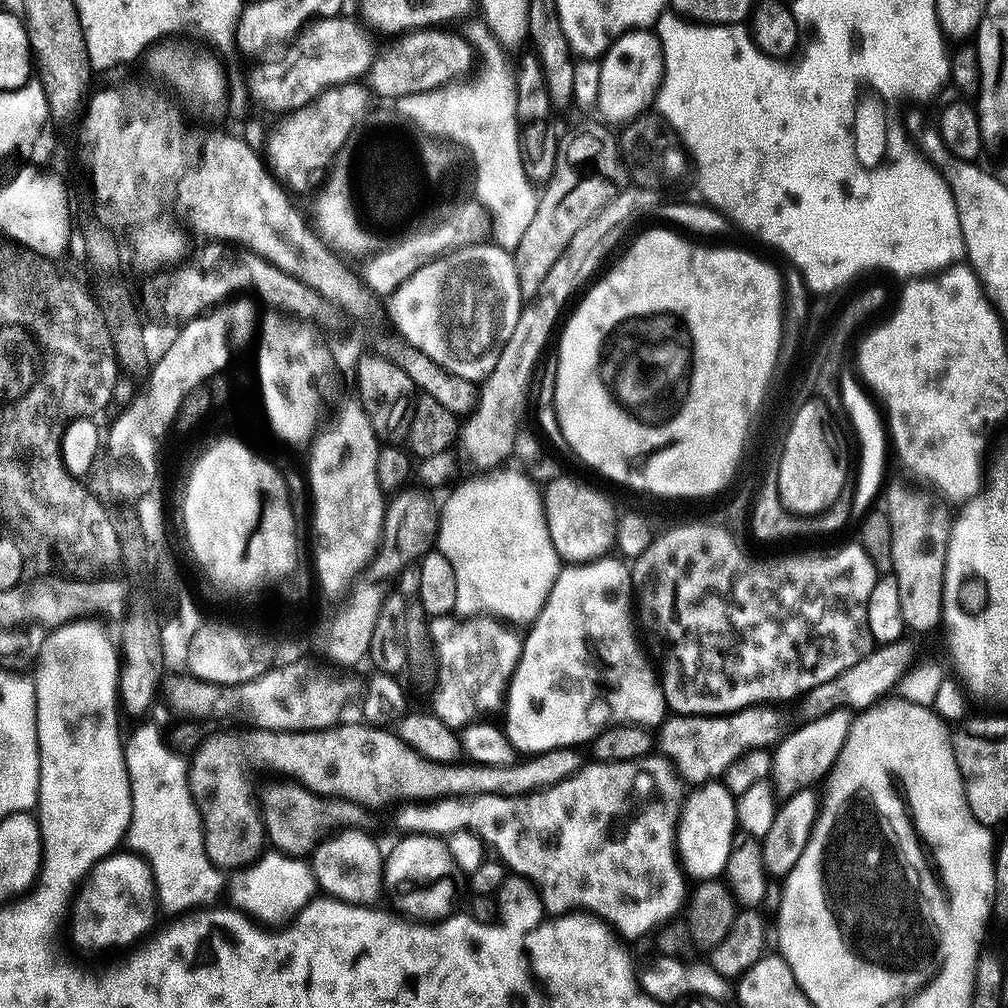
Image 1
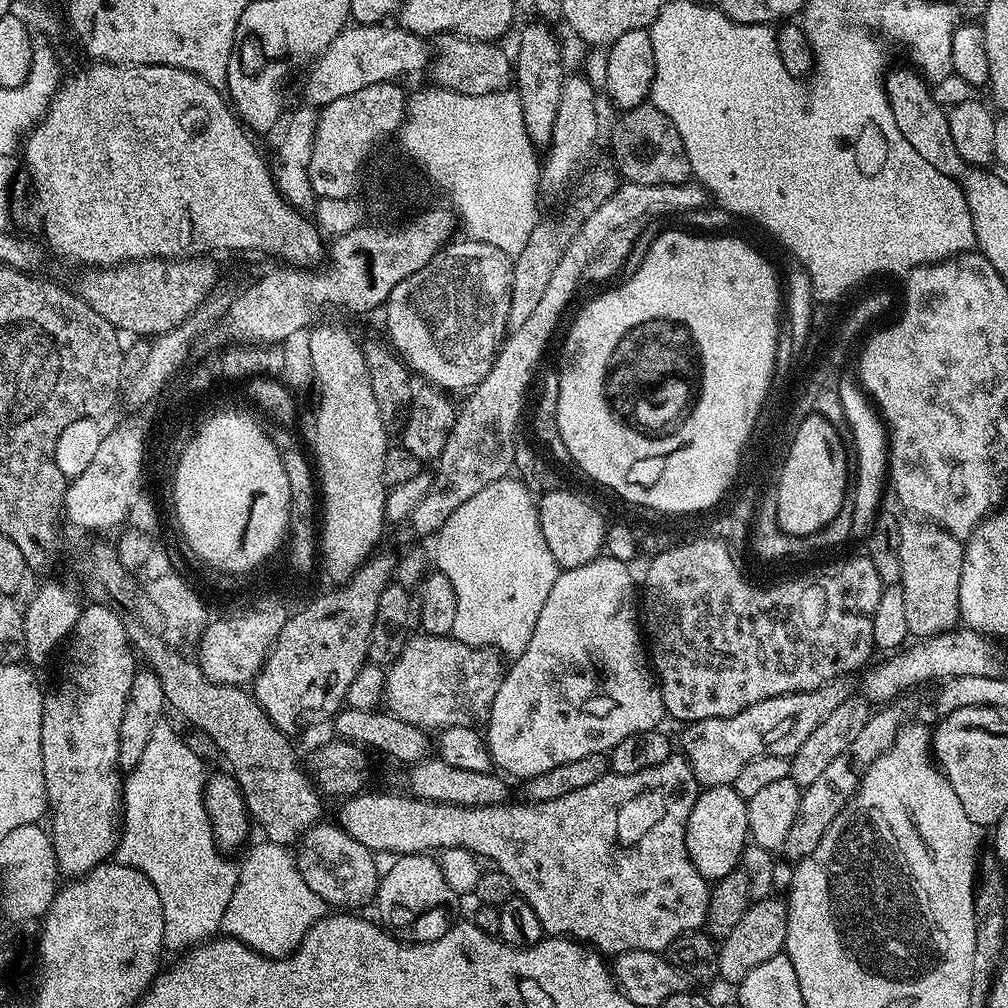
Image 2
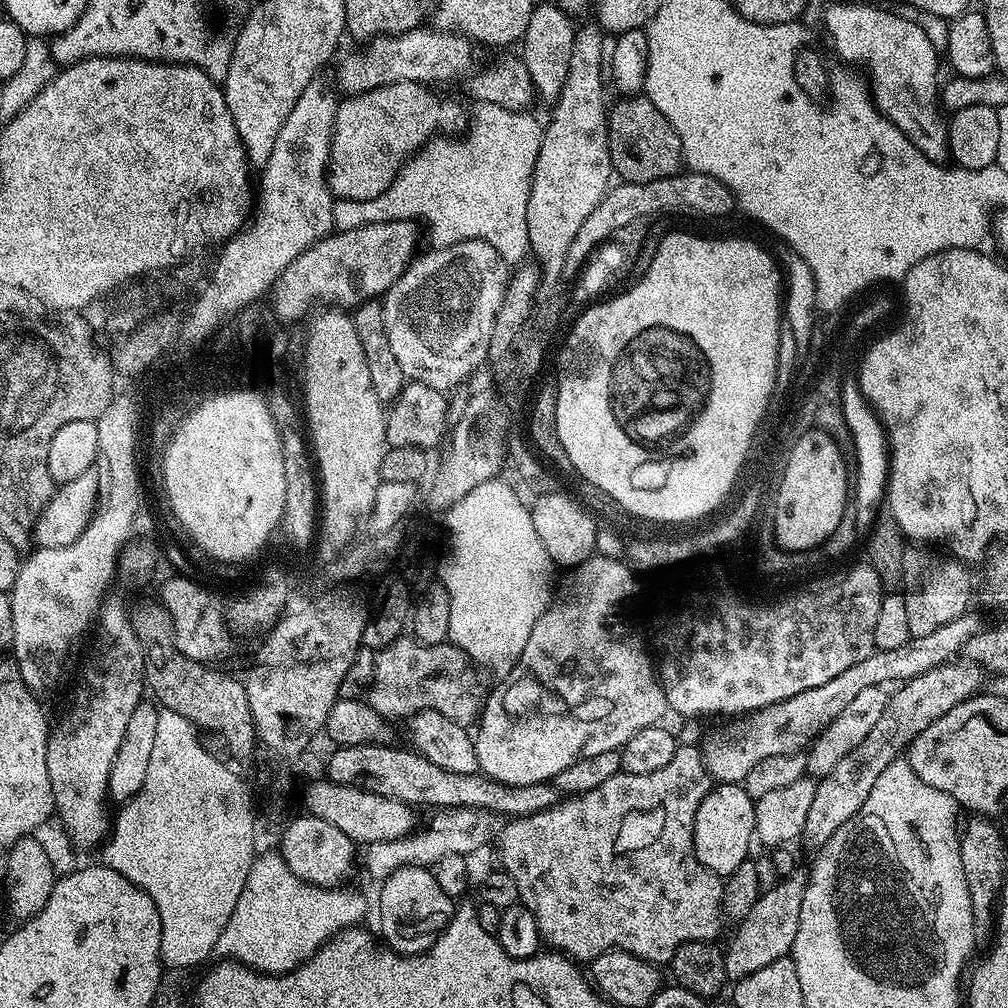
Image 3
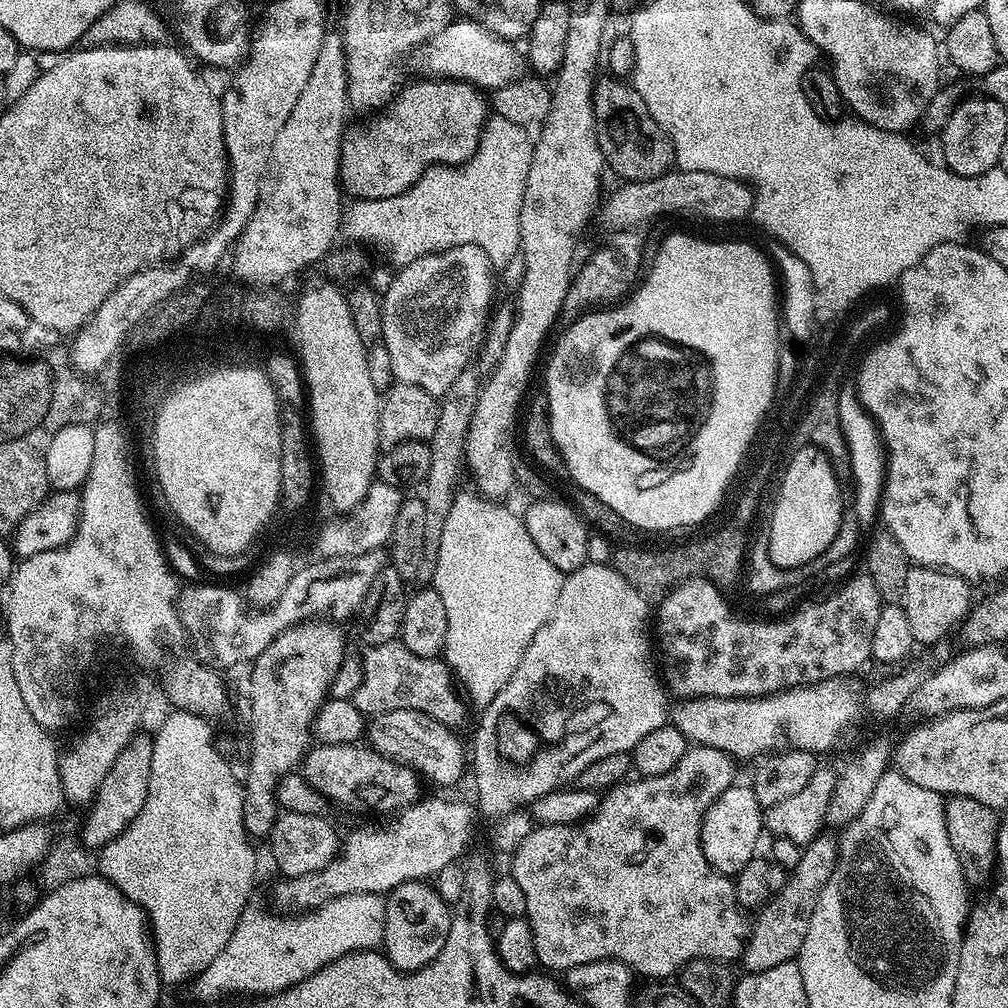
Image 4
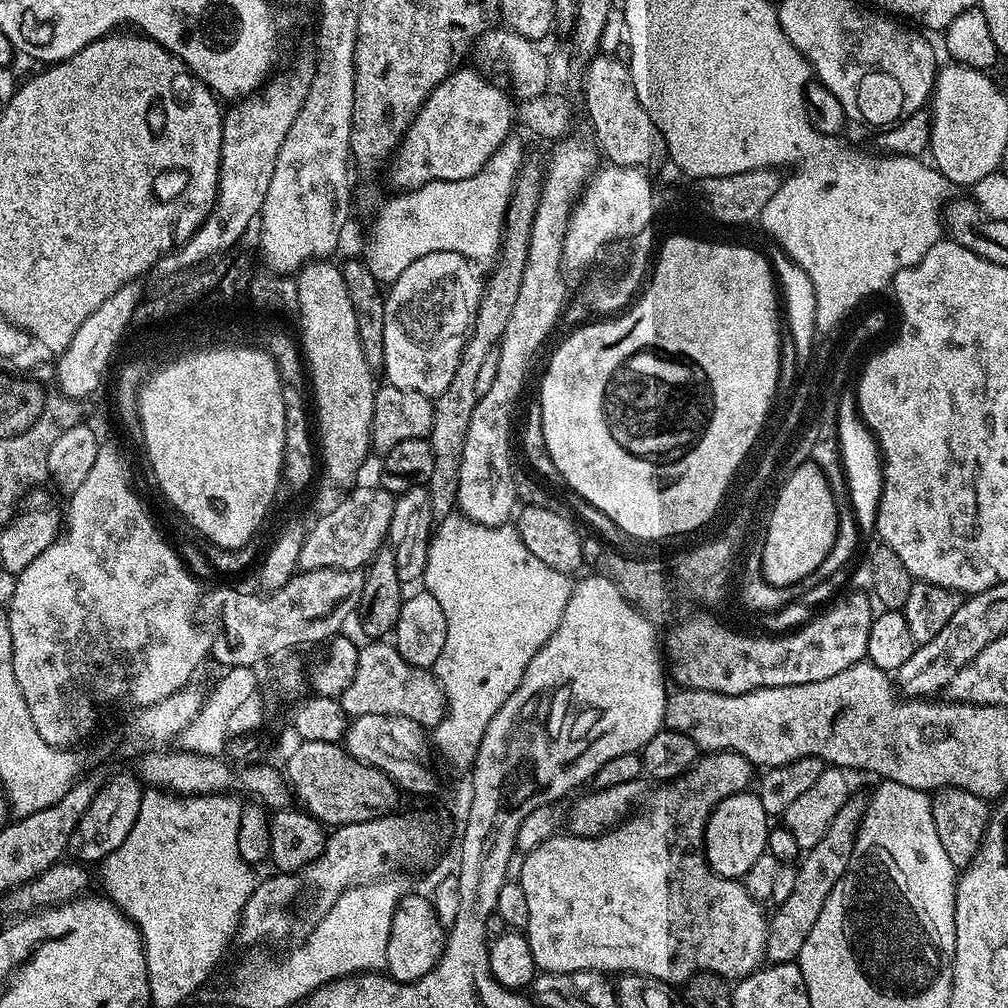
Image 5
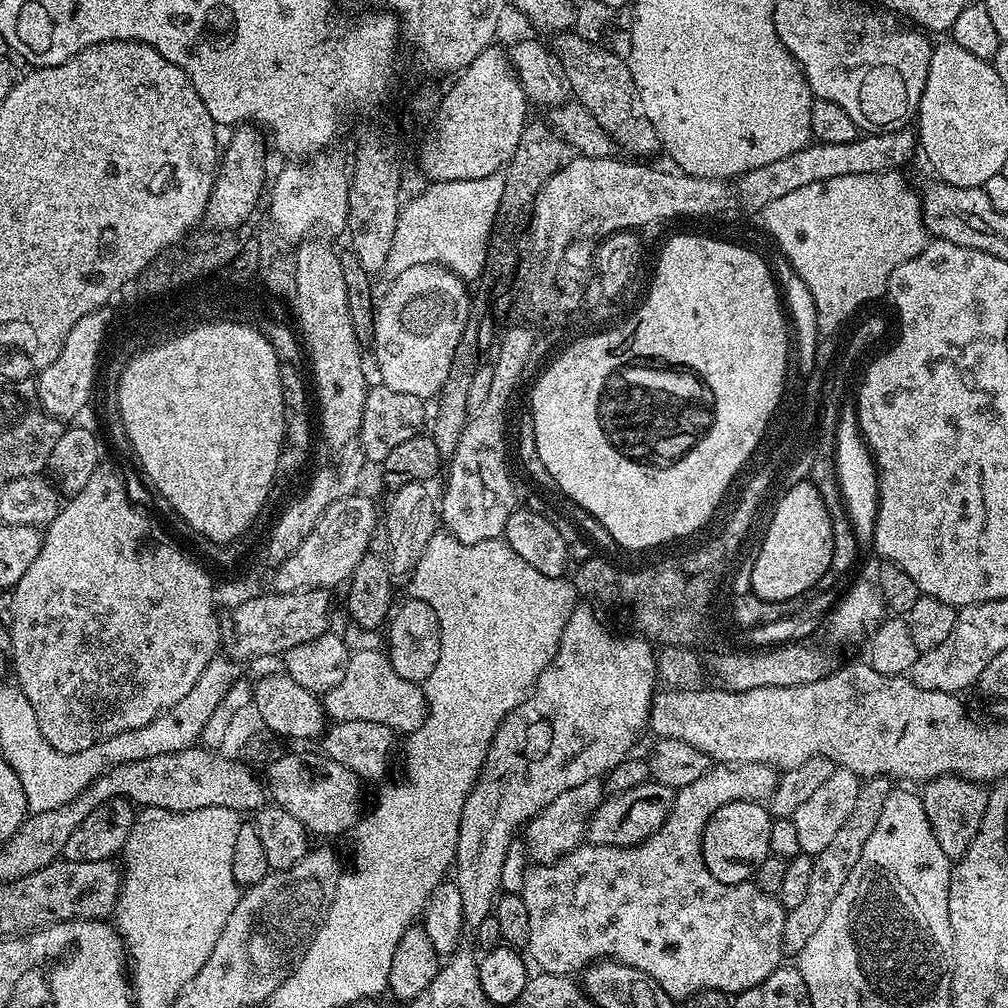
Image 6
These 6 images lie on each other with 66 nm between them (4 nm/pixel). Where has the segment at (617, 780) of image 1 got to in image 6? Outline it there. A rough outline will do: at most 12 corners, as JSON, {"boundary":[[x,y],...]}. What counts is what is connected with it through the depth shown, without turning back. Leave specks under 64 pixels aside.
{"boundary":[[709,767],[632,847],[524,876],[541,972],[607,959],[674,1001],[781,967],[786,910],[704,827],[777,769]]}

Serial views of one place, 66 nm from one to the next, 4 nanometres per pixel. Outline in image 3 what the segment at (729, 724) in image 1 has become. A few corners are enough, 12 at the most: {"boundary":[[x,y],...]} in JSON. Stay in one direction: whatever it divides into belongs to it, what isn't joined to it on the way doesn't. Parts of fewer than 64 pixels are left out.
{"boundary":[[965,614],[702,744],[713,781],[743,784],[764,758],[803,753],[866,686],[949,663],[980,620]]}

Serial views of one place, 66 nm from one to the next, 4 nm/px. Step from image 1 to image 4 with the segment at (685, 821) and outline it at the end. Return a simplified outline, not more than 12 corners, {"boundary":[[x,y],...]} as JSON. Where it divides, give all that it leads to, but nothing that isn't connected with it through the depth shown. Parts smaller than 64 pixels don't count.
{"boundary":[[733,783],[706,810],[700,845],[732,878],[756,855],[764,812]]}

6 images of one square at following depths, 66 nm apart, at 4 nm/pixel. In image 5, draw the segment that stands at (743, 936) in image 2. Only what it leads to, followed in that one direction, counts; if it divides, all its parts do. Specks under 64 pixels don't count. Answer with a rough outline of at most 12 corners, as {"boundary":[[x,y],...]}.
{"boundary":[[840,812],[807,849],[794,891],[771,913],[765,957],[790,964],[850,866]]}

